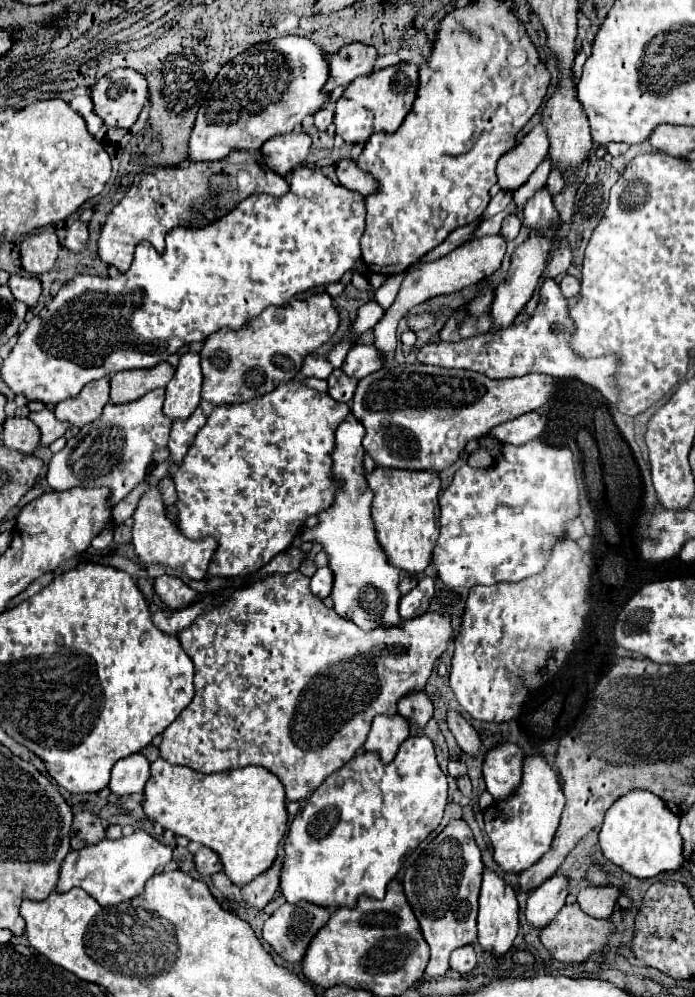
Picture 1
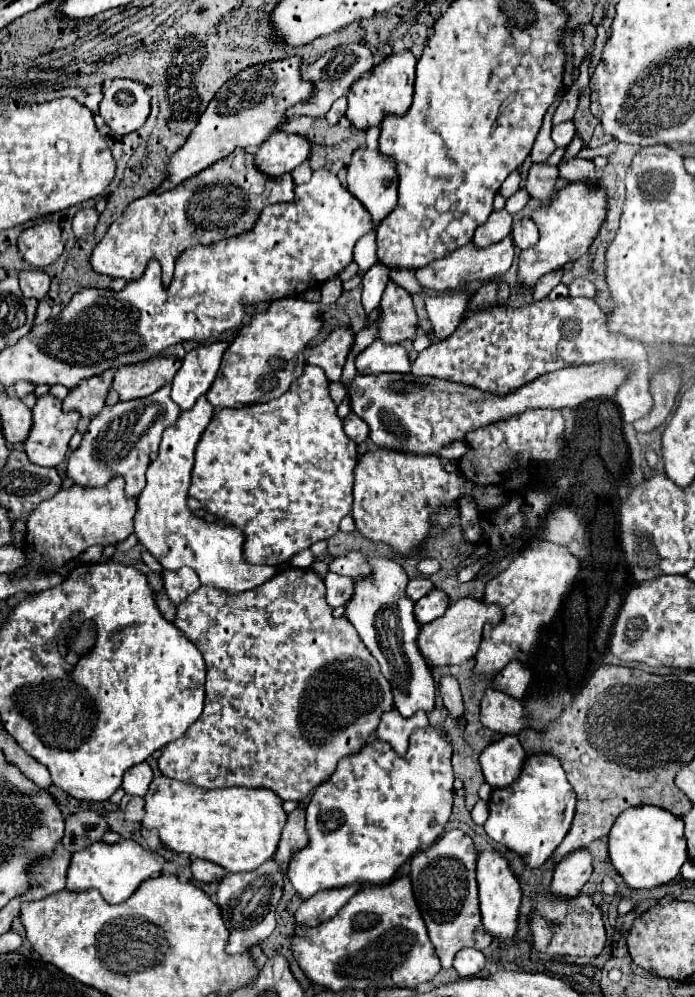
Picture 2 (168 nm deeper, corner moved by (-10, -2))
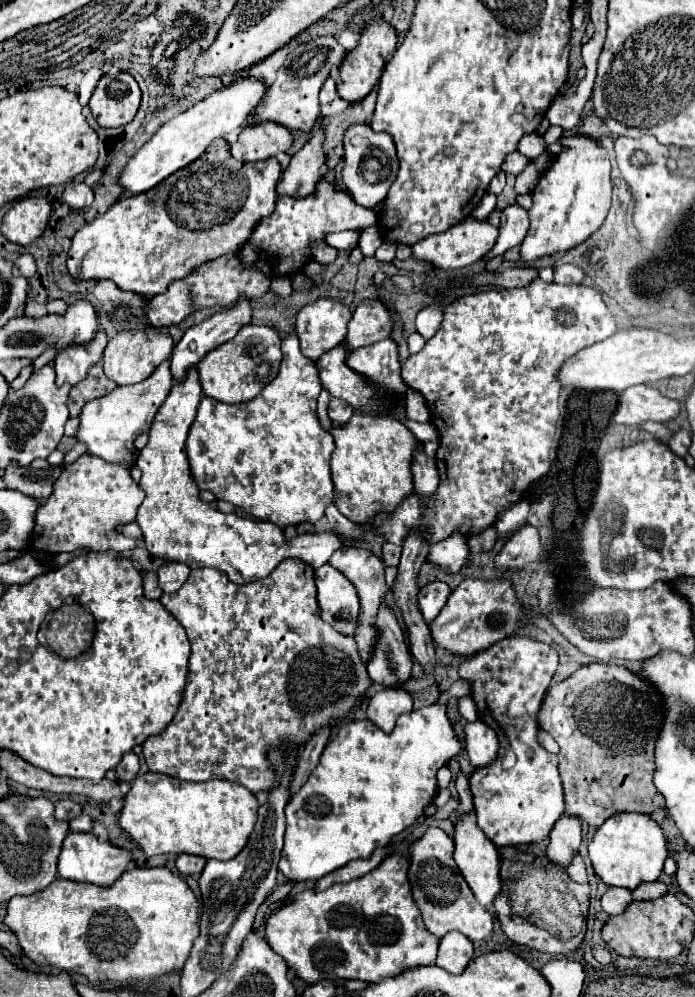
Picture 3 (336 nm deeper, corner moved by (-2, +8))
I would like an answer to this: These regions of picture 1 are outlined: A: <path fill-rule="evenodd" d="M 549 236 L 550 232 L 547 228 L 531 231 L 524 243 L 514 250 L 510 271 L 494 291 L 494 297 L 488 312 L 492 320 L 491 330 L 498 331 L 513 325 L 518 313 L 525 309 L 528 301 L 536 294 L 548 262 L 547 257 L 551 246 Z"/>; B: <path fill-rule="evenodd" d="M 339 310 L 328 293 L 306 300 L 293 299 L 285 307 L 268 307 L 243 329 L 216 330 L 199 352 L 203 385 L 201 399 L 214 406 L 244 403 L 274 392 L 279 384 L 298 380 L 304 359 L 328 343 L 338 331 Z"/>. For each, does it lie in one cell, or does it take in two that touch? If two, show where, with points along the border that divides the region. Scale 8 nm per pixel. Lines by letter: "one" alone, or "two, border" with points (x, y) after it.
A: one
B: one

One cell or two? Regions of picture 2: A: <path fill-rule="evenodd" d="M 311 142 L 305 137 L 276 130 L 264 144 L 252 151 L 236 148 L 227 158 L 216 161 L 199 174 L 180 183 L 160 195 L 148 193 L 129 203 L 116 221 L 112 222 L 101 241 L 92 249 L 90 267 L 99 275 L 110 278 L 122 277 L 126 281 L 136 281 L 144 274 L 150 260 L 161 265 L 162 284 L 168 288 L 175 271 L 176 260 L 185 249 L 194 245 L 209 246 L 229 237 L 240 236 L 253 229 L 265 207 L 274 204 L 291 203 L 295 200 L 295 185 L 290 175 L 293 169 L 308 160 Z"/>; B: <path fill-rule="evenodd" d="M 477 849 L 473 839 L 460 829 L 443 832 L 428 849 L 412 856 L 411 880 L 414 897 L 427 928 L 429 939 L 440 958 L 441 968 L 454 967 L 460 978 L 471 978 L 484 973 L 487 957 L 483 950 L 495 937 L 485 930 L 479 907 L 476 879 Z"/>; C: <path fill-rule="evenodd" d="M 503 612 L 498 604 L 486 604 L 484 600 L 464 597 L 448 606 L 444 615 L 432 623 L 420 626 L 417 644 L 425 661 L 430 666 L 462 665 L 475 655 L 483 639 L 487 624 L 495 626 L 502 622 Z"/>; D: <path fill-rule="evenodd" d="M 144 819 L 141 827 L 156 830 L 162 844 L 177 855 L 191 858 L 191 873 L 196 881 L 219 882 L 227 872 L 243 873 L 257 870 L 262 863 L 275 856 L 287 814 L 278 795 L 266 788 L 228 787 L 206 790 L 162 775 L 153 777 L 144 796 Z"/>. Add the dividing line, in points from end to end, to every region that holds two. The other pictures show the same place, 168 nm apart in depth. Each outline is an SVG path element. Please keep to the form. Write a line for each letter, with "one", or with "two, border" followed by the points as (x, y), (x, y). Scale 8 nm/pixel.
A: two, border (252, 153), (253, 163), (265, 174), (279, 176), (284, 172), (289, 173)
B: two, border (482, 950), (470, 946), (462, 948), (454, 956), (453, 966)
C: one
D: two, border (192, 859), (198, 857), (210, 860), (219, 864), (226, 872)

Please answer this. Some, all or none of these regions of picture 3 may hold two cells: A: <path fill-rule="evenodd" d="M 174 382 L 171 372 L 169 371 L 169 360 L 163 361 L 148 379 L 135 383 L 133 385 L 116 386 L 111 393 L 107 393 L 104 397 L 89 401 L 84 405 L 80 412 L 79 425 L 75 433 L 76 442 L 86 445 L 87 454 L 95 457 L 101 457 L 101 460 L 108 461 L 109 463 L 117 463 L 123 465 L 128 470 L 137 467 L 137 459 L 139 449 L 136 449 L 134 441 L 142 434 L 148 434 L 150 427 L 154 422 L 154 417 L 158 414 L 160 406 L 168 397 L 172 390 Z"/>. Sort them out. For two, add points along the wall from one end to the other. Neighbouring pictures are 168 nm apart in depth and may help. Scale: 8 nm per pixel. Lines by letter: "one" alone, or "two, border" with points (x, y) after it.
A: one

